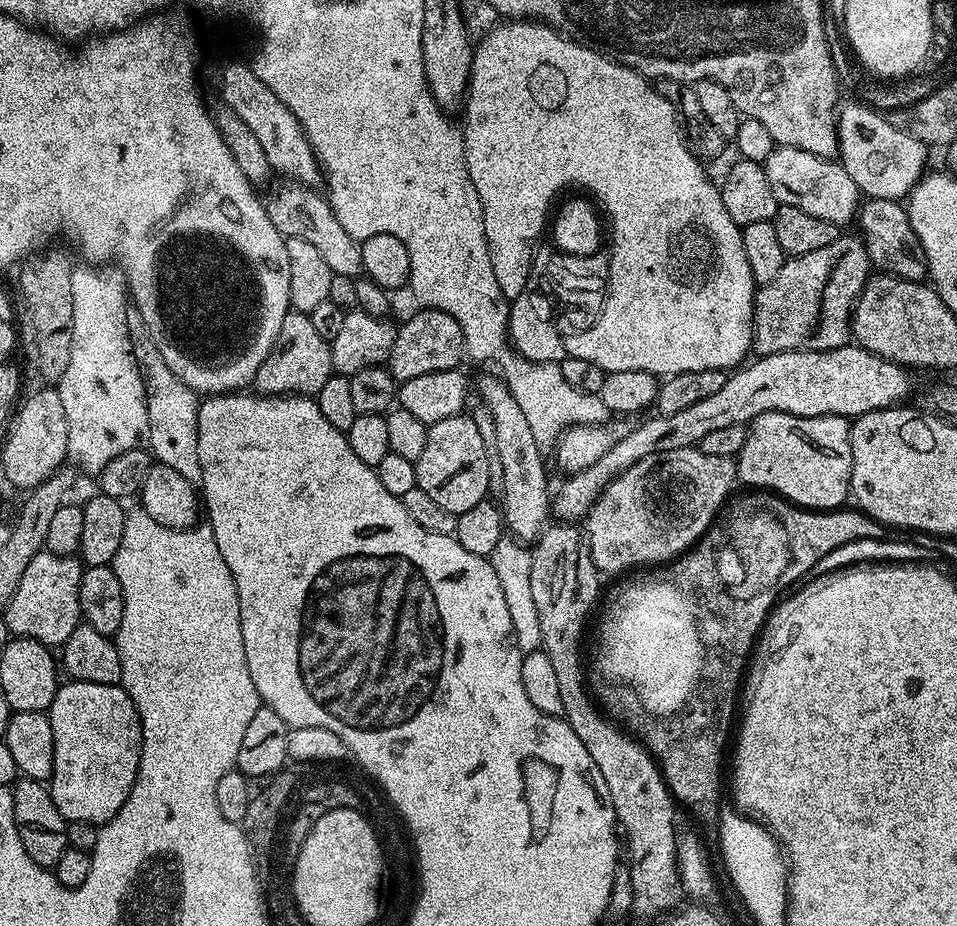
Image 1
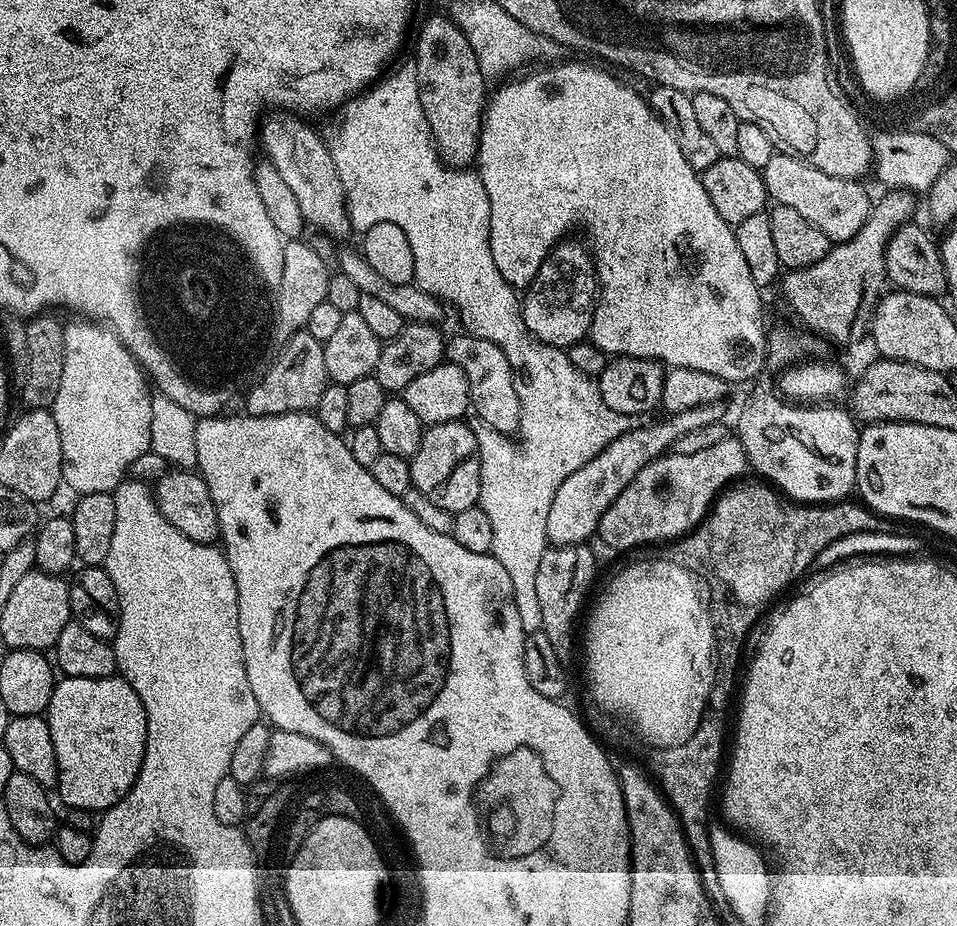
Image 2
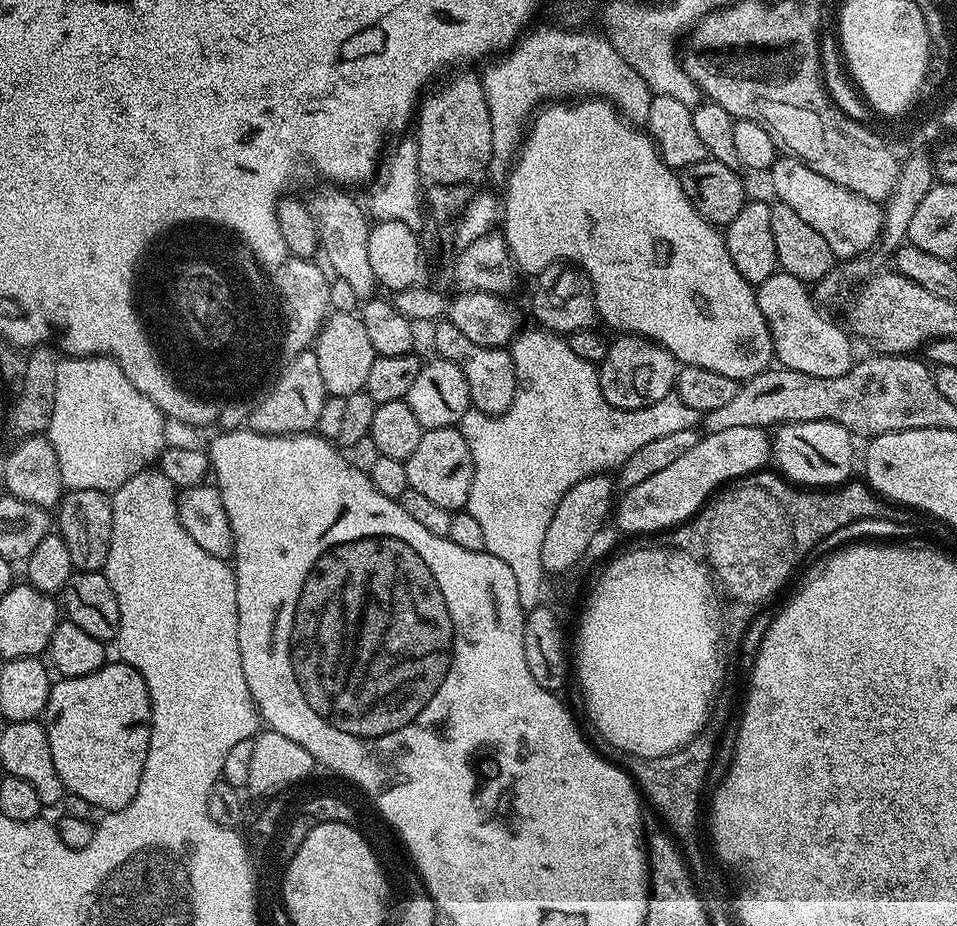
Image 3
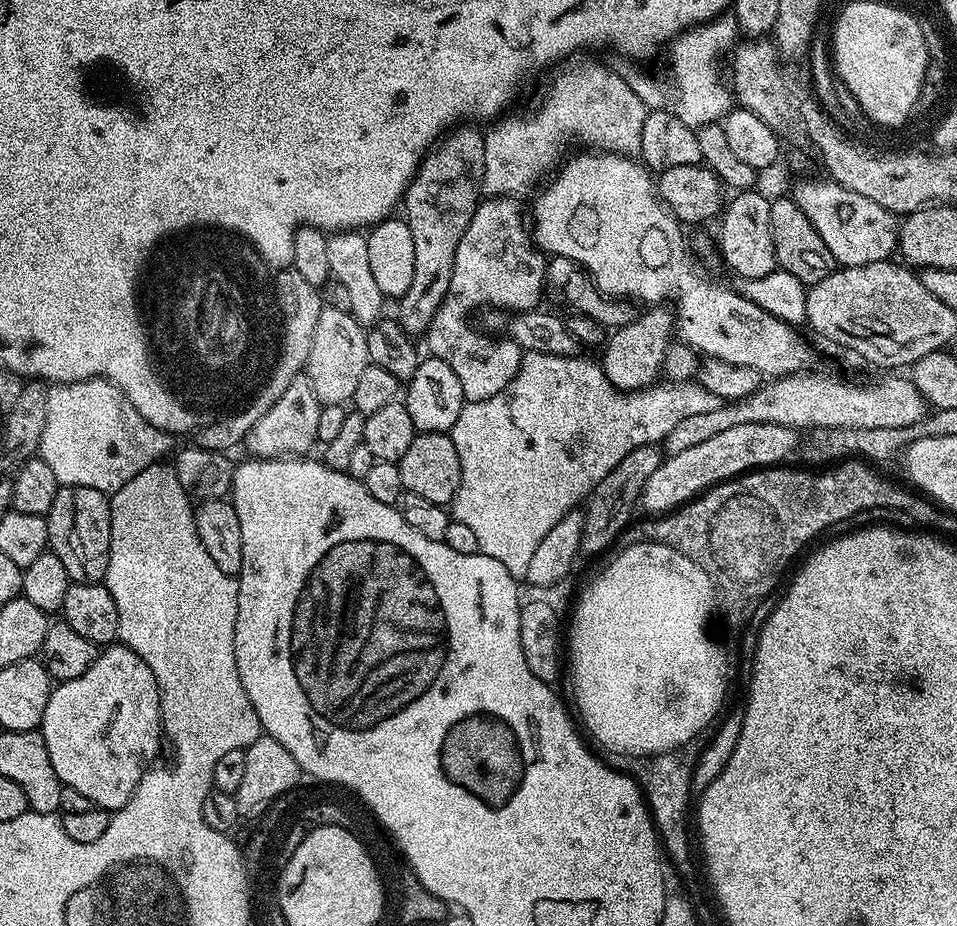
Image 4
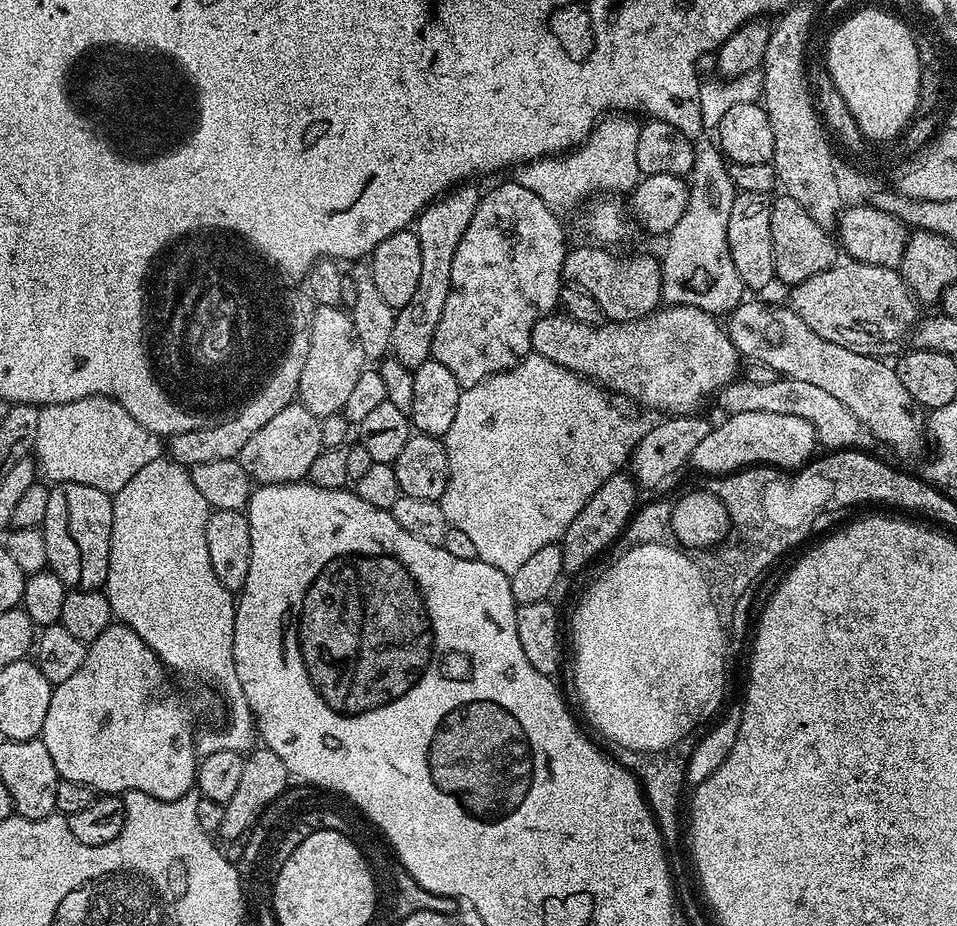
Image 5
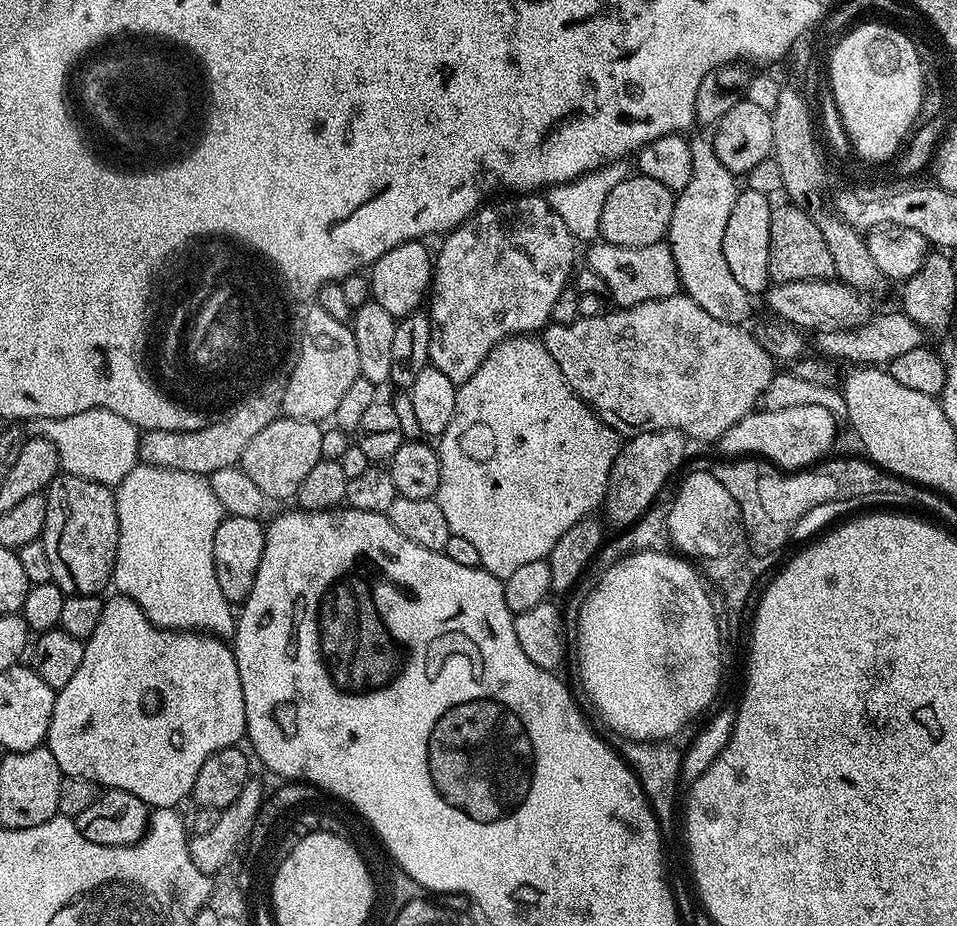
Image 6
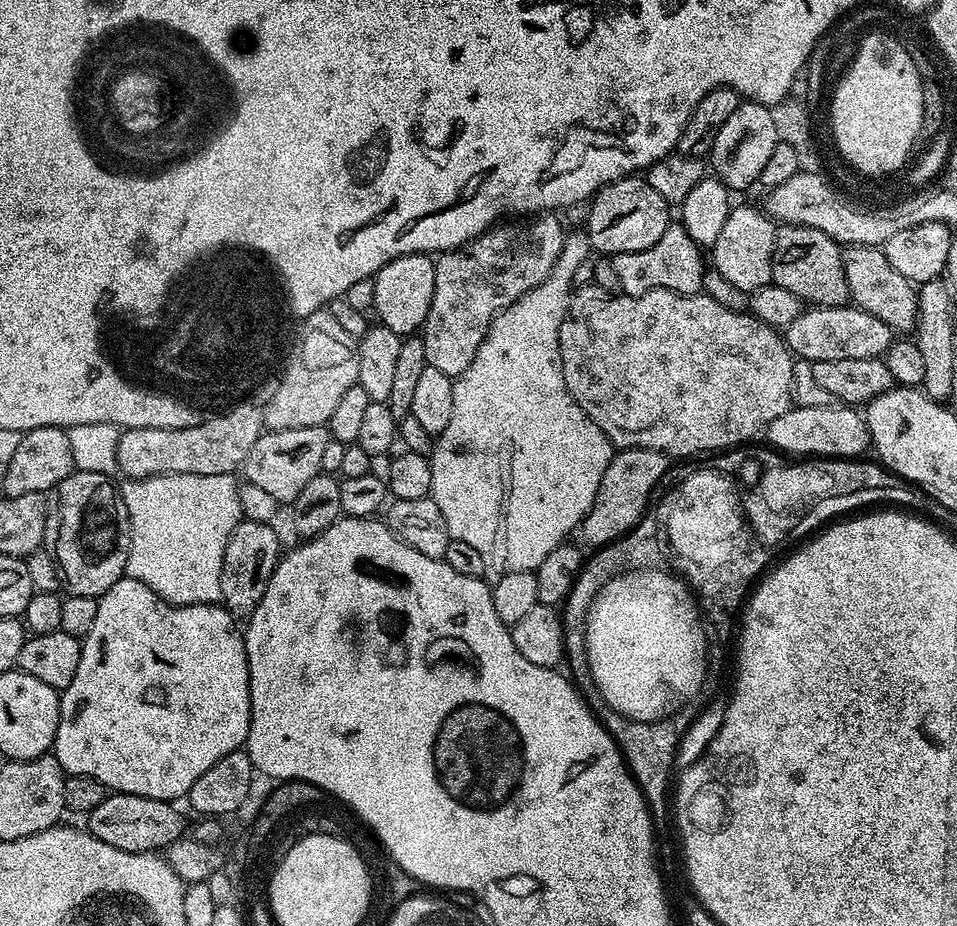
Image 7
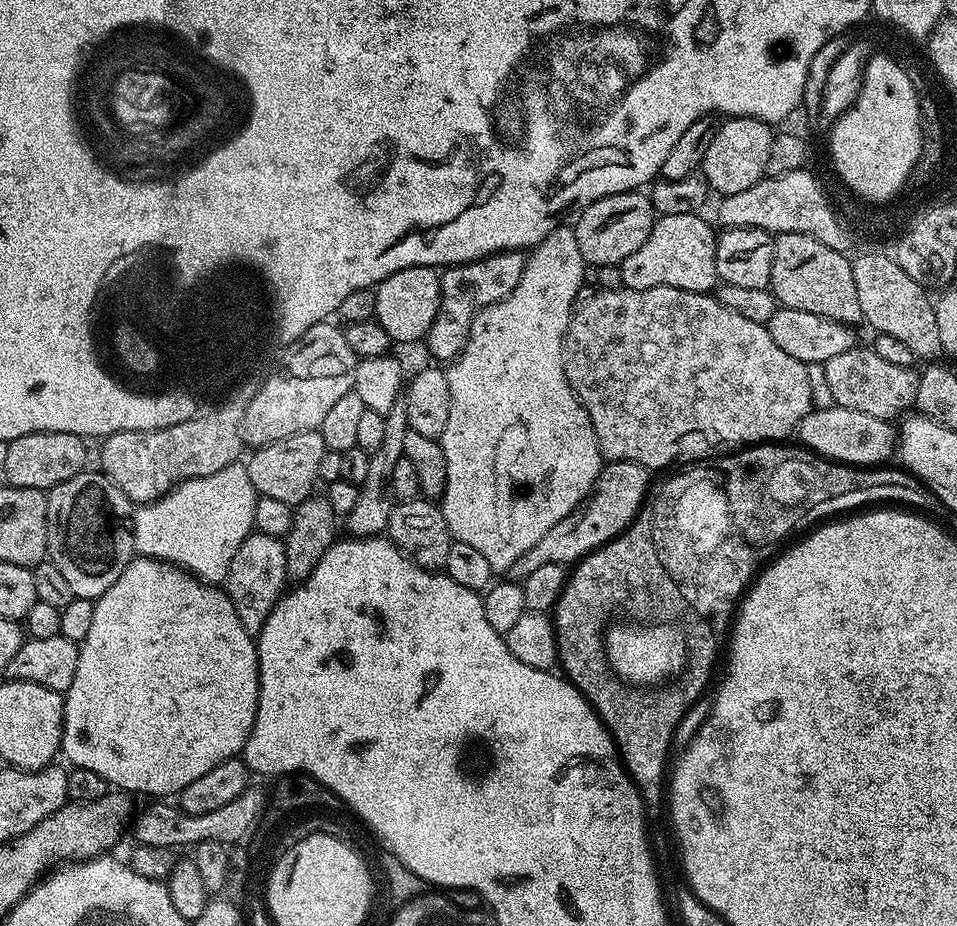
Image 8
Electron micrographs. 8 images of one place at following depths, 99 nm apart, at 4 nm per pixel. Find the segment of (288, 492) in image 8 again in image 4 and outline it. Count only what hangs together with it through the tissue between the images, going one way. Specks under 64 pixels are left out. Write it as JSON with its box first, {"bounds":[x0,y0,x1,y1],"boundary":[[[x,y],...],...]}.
{"bounds":[243,378,321,460],"boundary":[[[297,378],[286,386],[286,394],[250,426],[248,435],[244,437],[243,447],[248,447],[247,455],[262,460],[278,460],[281,458],[304,458],[312,447],[318,444],[318,414],[321,410],[320,399],[314,394],[307,378]]]}

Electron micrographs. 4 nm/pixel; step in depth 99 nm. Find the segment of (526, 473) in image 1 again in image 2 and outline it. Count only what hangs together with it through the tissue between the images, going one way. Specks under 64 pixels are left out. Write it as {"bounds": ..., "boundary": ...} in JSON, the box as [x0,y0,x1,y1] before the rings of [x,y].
{"bounds":[447,334,520,434],"boundary":[[[471,334],[456,336],[447,341],[447,363],[457,364],[466,374],[468,399],[471,411],[479,419],[485,420],[494,430],[505,434],[516,434],[520,431],[520,403],[518,390],[514,386],[514,374],[510,358],[498,346],[476,339]]]}

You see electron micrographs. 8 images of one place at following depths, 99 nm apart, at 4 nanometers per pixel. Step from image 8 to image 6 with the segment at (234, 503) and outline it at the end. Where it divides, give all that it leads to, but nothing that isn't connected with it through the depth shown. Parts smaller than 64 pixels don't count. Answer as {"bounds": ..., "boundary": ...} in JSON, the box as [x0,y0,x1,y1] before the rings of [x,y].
{"bounds":[111,462,235,638],"boundary":[[[140,462],[120,484],[115,485],[114,491],[118,510],[118,550],[112,567],[111,587],[116,587],[119,595],[129,596],[158,628],[206,632],[221,638],[235,637],[234,608],[218,586],[218,574],[214,574],[214,534],[218,534],[218,526],[226,513],[207,479],[198,474],[155,468],[153,464]]]}

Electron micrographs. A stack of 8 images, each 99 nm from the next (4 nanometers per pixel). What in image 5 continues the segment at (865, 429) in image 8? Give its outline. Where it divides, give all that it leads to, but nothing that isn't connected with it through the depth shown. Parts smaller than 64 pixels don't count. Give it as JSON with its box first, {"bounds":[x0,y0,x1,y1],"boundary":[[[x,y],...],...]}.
{"bounds":[690,414,818,478],"boundary":[[[734,414],[724,418],[721,424],[717,423],[694,446],[694,454],[690,461],[691,467],[696,467],[700,472],[709,472],[709,477],[715,478],[721,474],[731,474],[739,472],[749,466],[771,466],[781,470],[795,470],[811,461],[817,451],[818,441],[816,431],[806,418],[796,418],[794,414]]]}

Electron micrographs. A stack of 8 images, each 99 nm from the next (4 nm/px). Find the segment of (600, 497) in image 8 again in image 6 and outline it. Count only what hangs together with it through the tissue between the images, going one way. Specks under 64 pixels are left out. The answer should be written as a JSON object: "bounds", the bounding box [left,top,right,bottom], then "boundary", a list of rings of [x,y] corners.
{"bounds":[602,428,688,530],"boundary":[[[673,428],[637,432],[635,436],[625,439],[619,454],[614,458],[608,479],[608,492],[602,505],[602,512],[608,515],[607,523],[612,523],[616,530],[623,530],[640,519],[647,508],[653,507],[657,503],[656,495],[663,490],[664,483],[679,470],[688,447],[688,437]]]}

